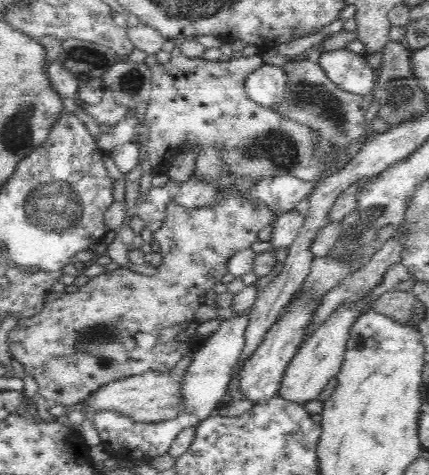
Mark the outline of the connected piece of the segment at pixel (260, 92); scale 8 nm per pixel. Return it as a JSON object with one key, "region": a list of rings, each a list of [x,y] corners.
{"region":[[[263,65],[247,76],[245,87],[249,99],[264,108],[276,110],[285,103],[286,71],[276,65]]]}

